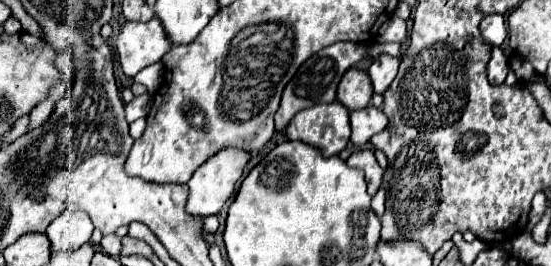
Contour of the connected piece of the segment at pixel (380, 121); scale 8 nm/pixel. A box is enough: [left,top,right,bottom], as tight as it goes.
[351,105,387,147]

